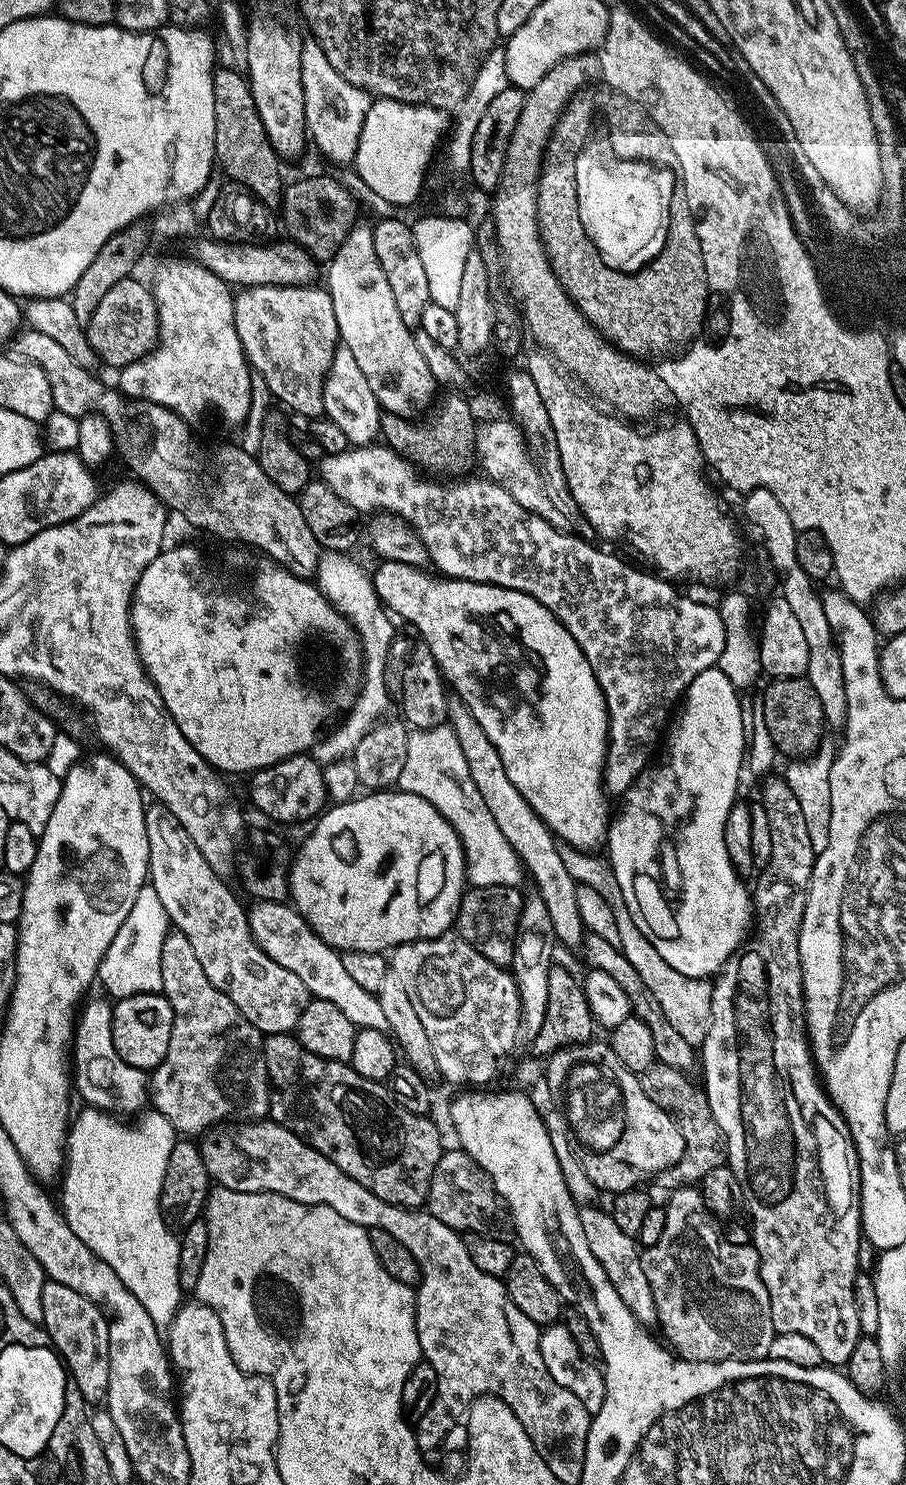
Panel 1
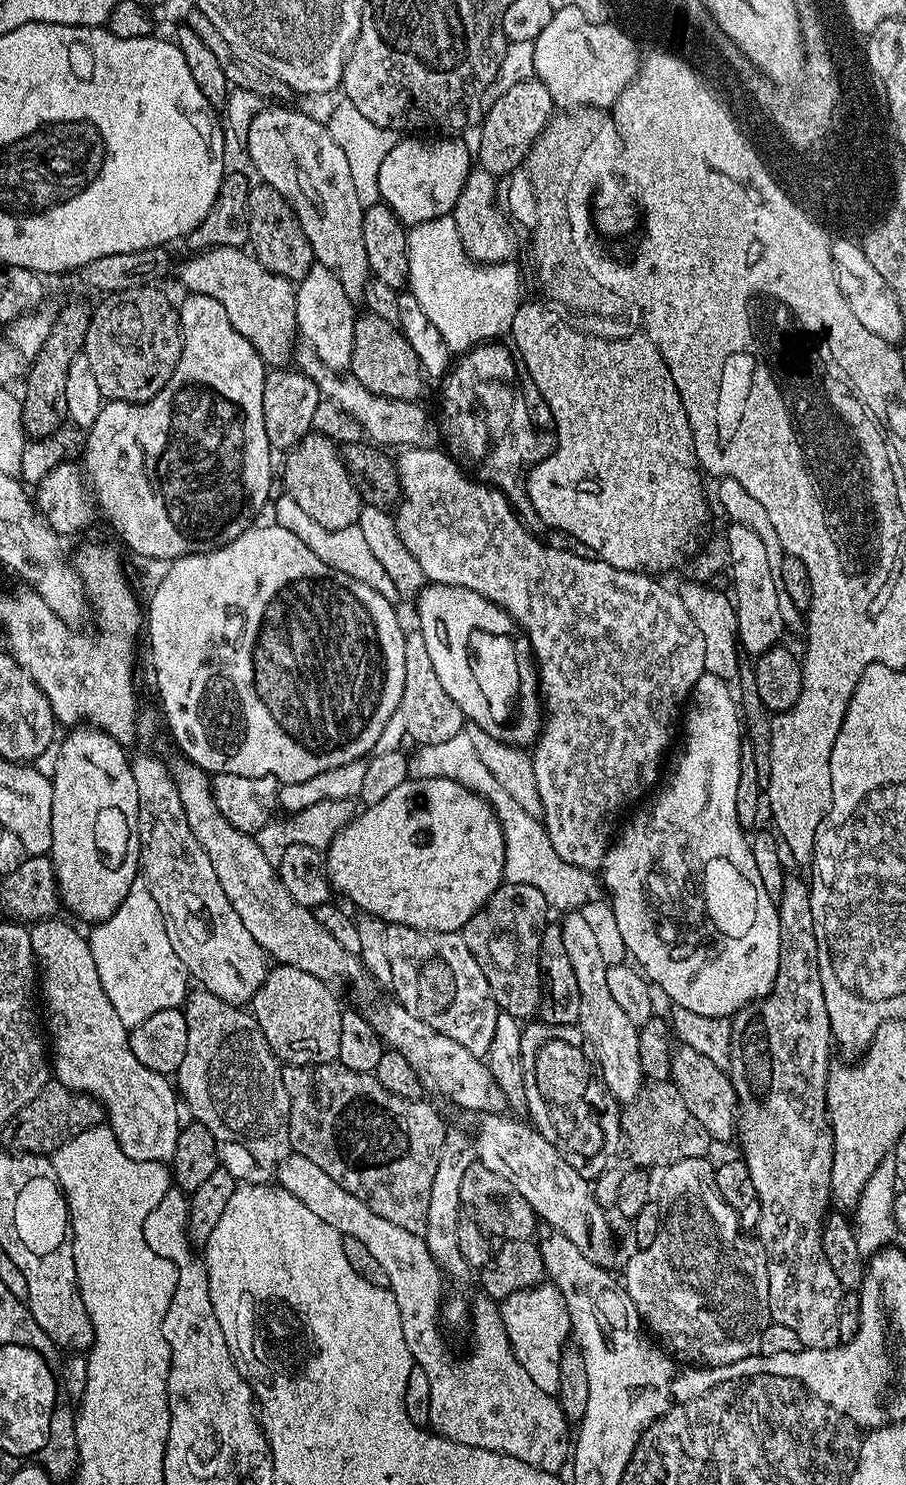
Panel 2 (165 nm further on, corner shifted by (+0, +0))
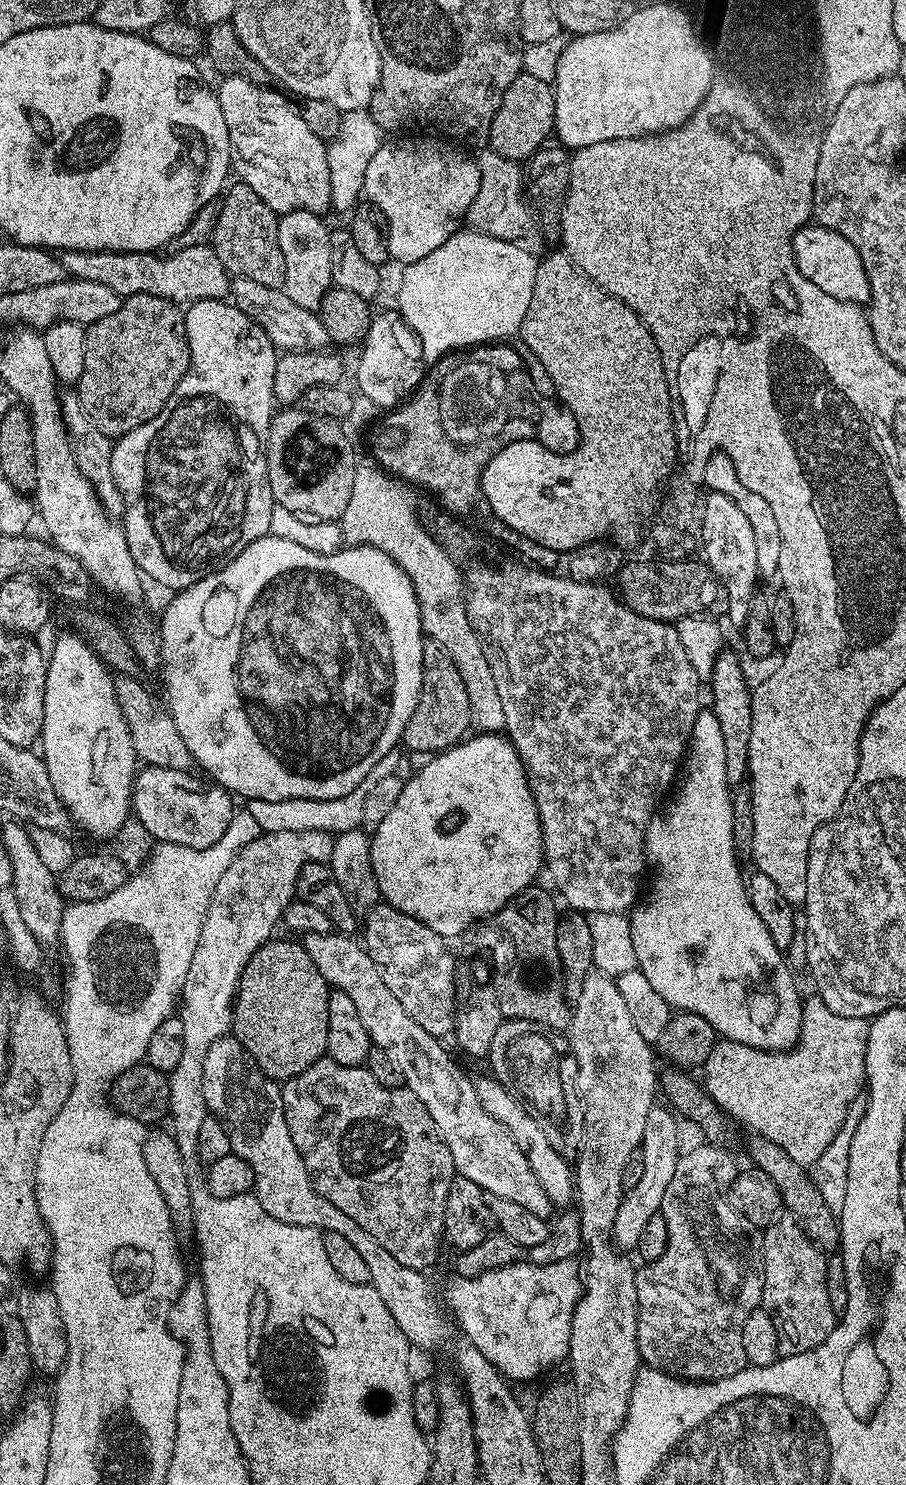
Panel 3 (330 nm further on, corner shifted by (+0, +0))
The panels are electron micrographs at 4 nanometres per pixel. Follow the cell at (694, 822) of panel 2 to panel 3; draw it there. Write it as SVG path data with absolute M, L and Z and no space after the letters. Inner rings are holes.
M702 710L694 718L679 784L676 797L674 792L662 811L652 817L644 835L644 854L656 877L648 897L646 892L628 916L636 966L646 974L655 992L666 998L669 1008L706 1018L717 1037L767 1052L786 1052L800 1040L805 1005L800 1004L800 992L784 961L785 953L774 946L770 930L766 930L748 897L745 873L740 873L742 861L734 842L734 792L727 782L725 739L712 710Z

